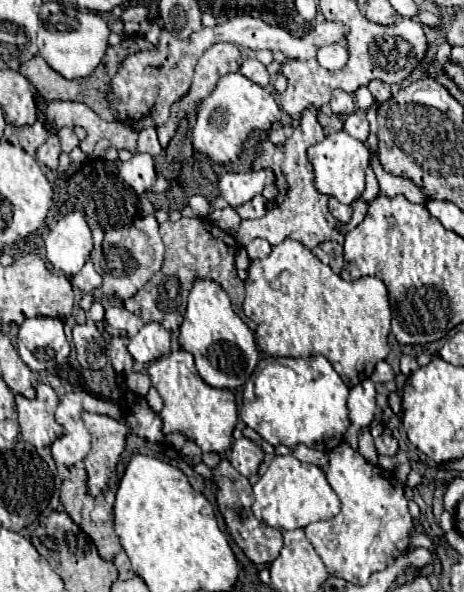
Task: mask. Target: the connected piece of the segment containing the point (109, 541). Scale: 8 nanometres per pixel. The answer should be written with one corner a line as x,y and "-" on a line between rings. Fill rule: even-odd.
76,464
70,468
70,476
62,482
62,490
60,490
60,500
66,508
66,512
70,514
70,518
94,540
100,556
104,560
114,560
114,556
122,550
120,546
120,540
114,532
114,526
112,526
112,510
113,504
115,502
115,494
113,498
113,492
109,489
103,492
102,496
98,498
92,498
92,496
87,493
87,473
84,470
82,464
-
84,519
84,522
82,520

